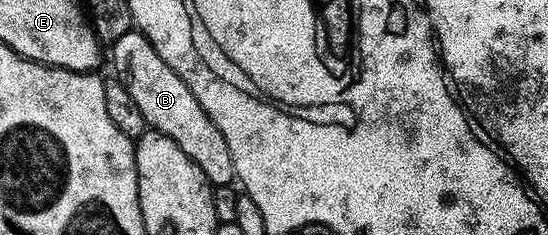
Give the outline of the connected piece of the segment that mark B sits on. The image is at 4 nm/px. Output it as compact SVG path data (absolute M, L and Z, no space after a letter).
M136 28L127 31L111 45L115 78L125 86L132 100L139 106L146 123L156 133L165 134L203 172L203 176L214 187L234 185L237 173L231 160L231 148L219 128L207 116L207 112L195 100L191 88L155 52L152 44Z

